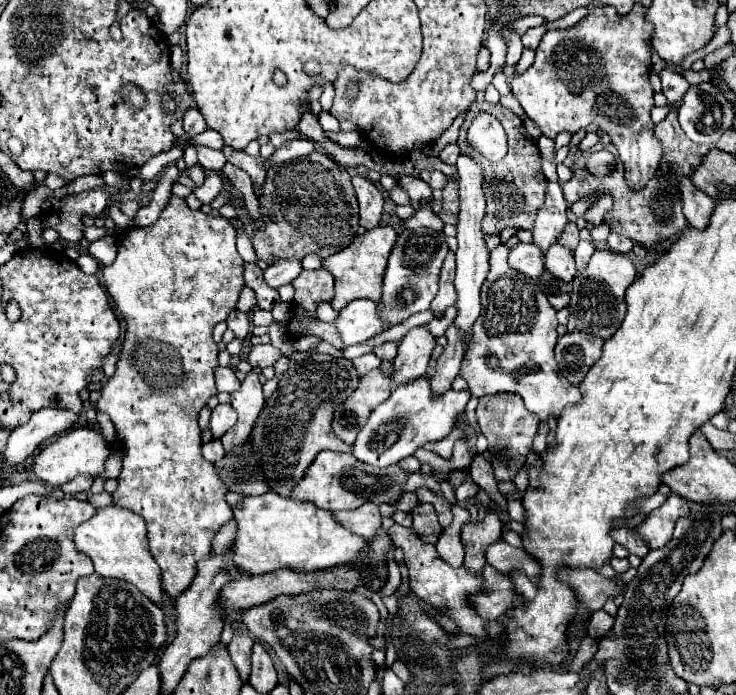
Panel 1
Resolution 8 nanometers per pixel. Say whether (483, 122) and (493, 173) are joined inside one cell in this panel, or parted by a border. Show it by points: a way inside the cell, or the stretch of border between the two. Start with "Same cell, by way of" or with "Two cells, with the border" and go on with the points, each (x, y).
Two cells, with the border (468, 129), (468, 143), (470, 147), (491, 162), (500, 162), (506, 156), (507, 139)

